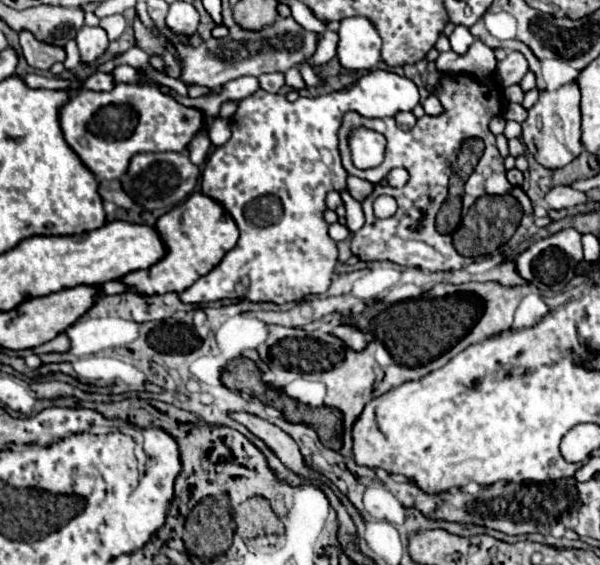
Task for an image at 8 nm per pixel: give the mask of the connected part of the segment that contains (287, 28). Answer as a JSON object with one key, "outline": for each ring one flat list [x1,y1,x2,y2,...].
{"outline":[[278,17,272,25,266,25,262,31,246,31,238,25,222,37,222,39,208,39,198,47,184,47,178,45,178,61,182,65,182,81,206,85,208,89,216,89,232,79,244,77,244,75,262,75,262,73,284,73,290,67,310,61,316,47,318,47,320,35,314,31,306,31,300,27,292,17]]}

